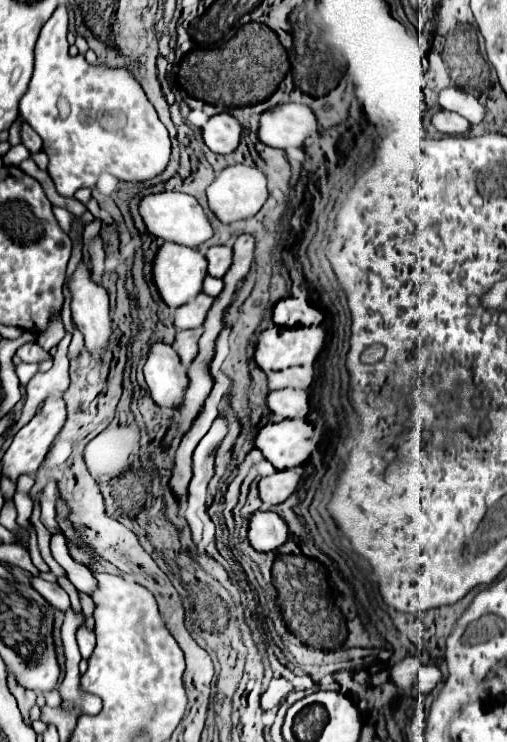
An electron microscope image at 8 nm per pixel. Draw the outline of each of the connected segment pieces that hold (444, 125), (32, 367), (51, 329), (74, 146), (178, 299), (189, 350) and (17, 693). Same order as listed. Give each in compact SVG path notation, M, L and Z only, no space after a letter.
M435 110L433 112L433 126L439 130L439 132L445 132L445 134L467 134L471 130L471 122L465 120L463 116L459 114L453 114L453 112L447 112L447 110Z
M19 364L17 366L17 376L21 380L21 388L23 388L23 402L27 398L27 382L39 372L39 364Z
M53 312L51 314L51 322L49 326L39 334L41 346L49 352L53 346L57 346L61 342L61 338L65 336L65 328L63 328L63 320L61 320L61 312Z
M61 2L39 34L35 46L35 72L19 106L23 120L43 138L43 152L49 154L47 172L55 182L57 192L63 196L73 196L77 188L93 188L99 174L103 172L109 172L115 178L127 182L141 182L159 176L169 162L171 138L155 108L147 100L143 88L125 68L113 70L107 66L91 66L81 54L71 58L67 52L67 28L69 12L65 2Z
M165 242L155 258L155 266L153 266L153 280L159 288L161 298L167 302L167 306L171 310L177 310L179 306L187 304L189 300L197 298L203 292L203 280L207 276L207 258L205 254L201 254L195 248L189 246L181 246L175 242Z
M203 328L177 332L173 346L179 352L179 356L181 356L181 360L183 360L185 366L189 366L197 358L197 354L199 354L199 336L201 334L203 334Z
M9 678L9 690L11 694L17 698L17 704L19 704L19 710L23 714L23 720L27 726L31 726L31 718L29 718L29 710L33 708L35 704L35 694L33 692L25 692L25 688L19 688L19 684L15 684L15 680Z

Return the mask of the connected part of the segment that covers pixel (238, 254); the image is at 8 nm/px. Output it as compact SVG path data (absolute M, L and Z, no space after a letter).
M241 234L233 246L235 250L235 260L227 272L227 276L223 276L225 280L225 288L223 292L217 296L215 302L231 302L233 298L233 292L237 288L237 284L247 276L249 268L251 268L251 262L255 258L255 238L251 234Z

